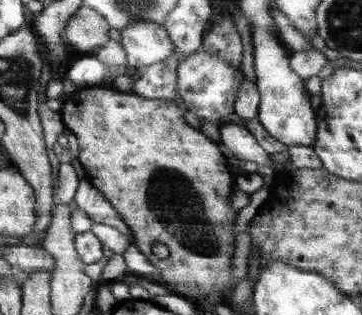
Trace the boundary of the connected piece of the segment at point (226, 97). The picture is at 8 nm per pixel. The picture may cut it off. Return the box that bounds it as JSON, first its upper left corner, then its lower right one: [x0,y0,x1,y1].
[176,48,244,127]

